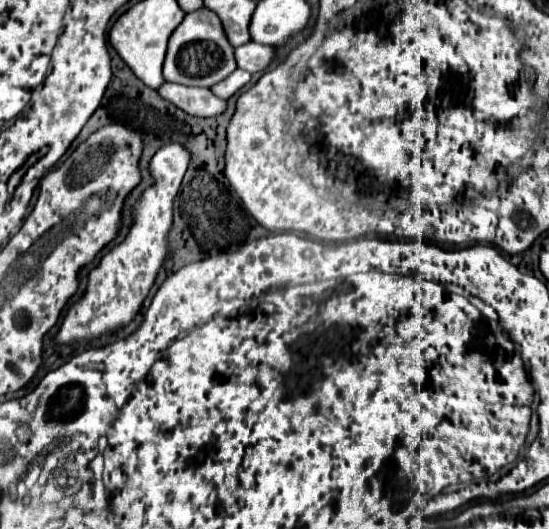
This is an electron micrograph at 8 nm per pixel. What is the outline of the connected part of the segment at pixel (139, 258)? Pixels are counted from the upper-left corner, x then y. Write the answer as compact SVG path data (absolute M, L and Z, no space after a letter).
M168 144L156 152L150 162L150 174L154 176L156 184L148 188L138 200L134 210L134 226L126 236L126 242L106 254L100 264L90 272L88 292L78 304L68 306L60 324L60 332L53 336L55 344L63 345L66 342L98 338L102 332L126 326L138 314L164 262L166 236L172 226L172 202L178 194L180 182L188 170L190 160L192 152L182 144Z

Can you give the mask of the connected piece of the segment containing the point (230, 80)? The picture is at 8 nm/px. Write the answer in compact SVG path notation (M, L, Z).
M238 68L238 70L232 72L228 78L224 78L220 84L214 84L210 90L212 90L216 96L228 100L228 98L232 98L242 86L246 86L250 80L252 80L252 74Z

